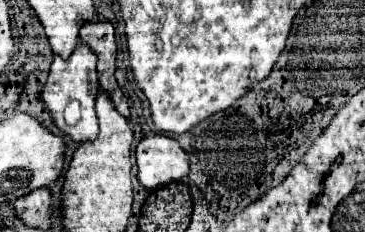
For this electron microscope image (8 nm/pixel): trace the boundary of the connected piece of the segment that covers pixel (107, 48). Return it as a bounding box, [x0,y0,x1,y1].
[81,21,129,117]

